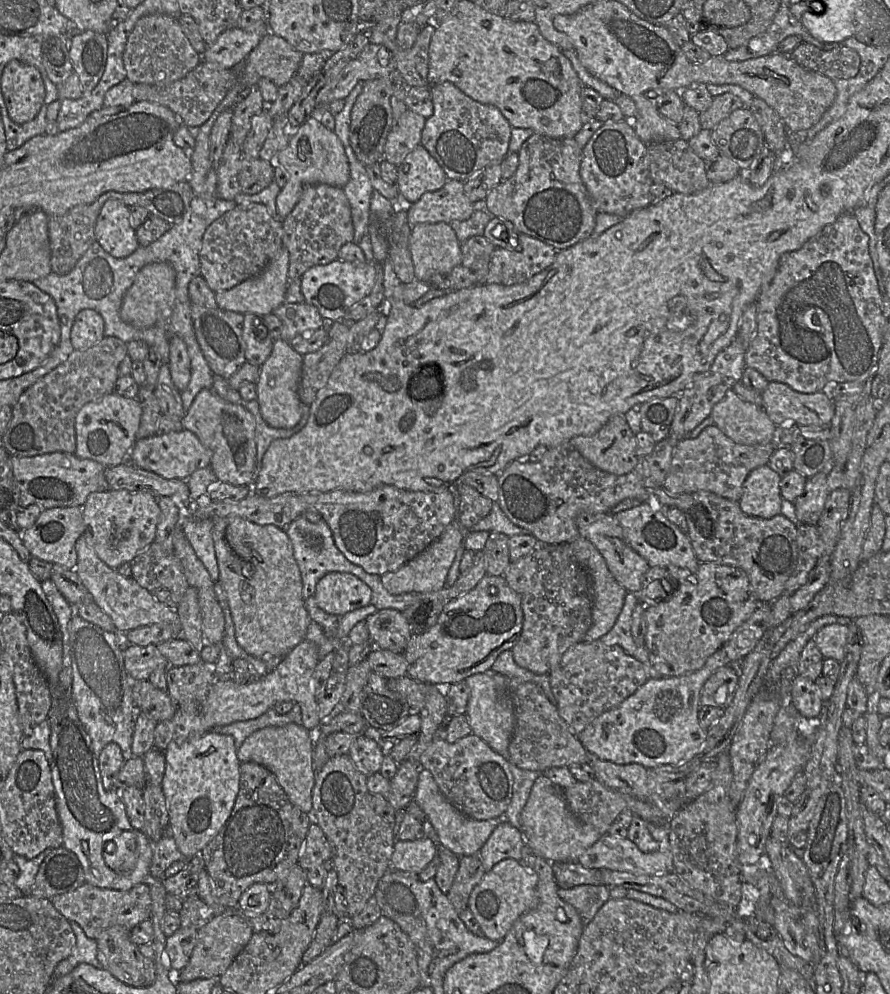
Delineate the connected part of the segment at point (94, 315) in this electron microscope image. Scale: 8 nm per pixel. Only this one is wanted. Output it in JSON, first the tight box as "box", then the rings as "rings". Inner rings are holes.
{"box":[70,309,104,351],"rings":[[[93,309],[81,310],[74,319],[70,340],[77,351],[87,350],[104,338],[104,319]]]}

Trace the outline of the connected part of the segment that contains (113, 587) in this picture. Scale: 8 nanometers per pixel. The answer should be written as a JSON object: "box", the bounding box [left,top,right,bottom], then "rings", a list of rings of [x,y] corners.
{"box":[76,535,181,634],"rings":[[[83,535],[76,542],[76,552],[78,556],[76,574],[93,597],[94,602],[112,619],[117,633],[125,634],[131,630],[153,624],[181,627],[175,609],[159,602],[134,579],[126,578],[106,565],[87,544]]]}

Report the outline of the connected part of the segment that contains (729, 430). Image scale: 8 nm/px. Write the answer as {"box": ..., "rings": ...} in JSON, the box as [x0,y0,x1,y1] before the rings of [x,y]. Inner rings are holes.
{"box":[711,390,778,445],"rings":[[[728,390],[711,411],[714,424],[731,440],[741,445],[775,443],[778,427],[760,406],[743,400]]]}

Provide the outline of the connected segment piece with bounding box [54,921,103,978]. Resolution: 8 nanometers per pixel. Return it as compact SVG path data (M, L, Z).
M70 923L76 937L76 945L72 953L56 966L54 978L70 973L80 963L88 963L98 969L103 967L98 959L96 940L87 937L78 923Z

